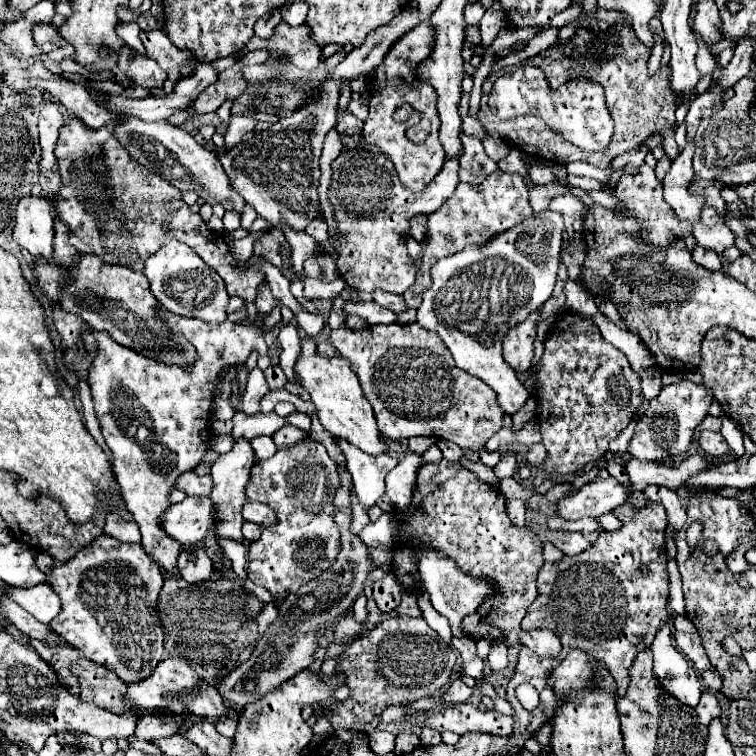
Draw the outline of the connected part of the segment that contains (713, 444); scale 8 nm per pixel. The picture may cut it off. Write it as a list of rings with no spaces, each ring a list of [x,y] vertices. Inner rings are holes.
[[[701,431],[699,445],[701,445],[701,449],[703,449],[705,455],[711,455],[715,459],[729,453],[729,445],[725,443],[723,435],[715,433],[715,431]]]

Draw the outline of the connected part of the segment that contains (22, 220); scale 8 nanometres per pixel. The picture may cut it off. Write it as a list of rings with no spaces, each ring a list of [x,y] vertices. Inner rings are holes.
[[[25,195],[17,205],[15,241],[33,257],[43,255],[51,259],[53,253],[53,213],[43,197]]]

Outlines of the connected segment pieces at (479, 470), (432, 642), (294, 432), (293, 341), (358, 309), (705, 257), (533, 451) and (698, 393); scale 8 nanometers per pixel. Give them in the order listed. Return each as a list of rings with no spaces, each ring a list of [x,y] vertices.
[[[461,457],[459,463],[461,463],[463,467],[467,467],[469,471],[473,471],[477,477],[481,477],[481,479],[485,479],[485,481],[491,481],[493,485],[499,483],[497,477],[495,477],[495,481],[493,481],[493,471],[491,471],[489,467],[485,467],[485,465],[481,465],[481,463],[473,463],[473,461],[469,461],[467,457]]]
[[[395,615],[379,623],[365,637],[357,639],[357,643],[353,641],[339,657],[337,671],[347,675],[345,685],[351,695],[347,701],[331,705],[329,721],[333,729],[355,729],[367,735],[373,733],[379,727],[379,715],[385,707],[439,693],[439,689],[449,683],[457,665],[455,661],[455,649],[449,643],[443,643],[425,619]]]
[[[287,423],[287,425],[283,425],[283,427],[273,435],[273,441],[275,441],[277,447],[283,447],[283,445],[293,445],[293,443],[301,441],[305,435],[307,435],[305,431],[301,431],[301,429],[297,429],[297,427],[293,427],[293,425]]]
[[[287,323],[285,327],[281,327],[281,333],[279,333],[279,341],[281,341],[281,355],[279,355],[279,365],[285,369],[287,373],[287,379],[293,381],[295,377],[295,371],[293,371],[293,365],[295,365],[295,357],[299,355],[299,335],[297,335],[297,327]]]
[[[347,301],[343,307],[343,313],[345,315],[359,315],[369,325],[392,324],[395,321],[395,313],[379,307],[373,301]]]
[[[697,247],[693,251],[693,261],[697,261],[697,265],[701,267],[707,267],[709,271],[721,271],[721,257],[709,249],[703,249],[703,247]]]
[[[537,443],[537,445],[529,447],[529,451],[527,451],[527,463],[531,467],[541,467],[545,459],[547,459],[547,449],[545,449],[543,443]]]
[[[683,379],[679,383],[667,385],[661,389],[659,397],[649,401],[649,409],[639,417],[635,435],[629,443],[627,455],[635,459],[647,459],[647,461],[659,461],[667,455],[681,455],[687,451],[695,427],[707,417],[707,411],[713,403],[713,393],[701,383],[693,383],[689,379]]]

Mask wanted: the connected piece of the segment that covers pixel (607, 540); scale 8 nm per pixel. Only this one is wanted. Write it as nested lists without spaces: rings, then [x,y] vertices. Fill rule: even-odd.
[[[649,501],[645,507],[635,507],[631,503],[623,503],[613,511],[613,515],[623,521],[623,527],[617,531],[603,531],[599,539],[579,555],[563,557],[555,563],[545,563],[539,571],[537,579],[537,601],[529,607],[525,619],[521,621],[521,629],[549,629],[561,641],[559,657],[565,657],[573,647],[589,651],[593,657],[607,663],[609,673],[615,677],[619,695],[625,693],[629,685],[627,669],[637,657],[637,653],[645,651],[661,625],[665,625],[667,613],[667,555],[665,555],[665,527],[667,513],[665,507],[657,501]],[[641,567],[647,567],[649,573],[643,575]]]

